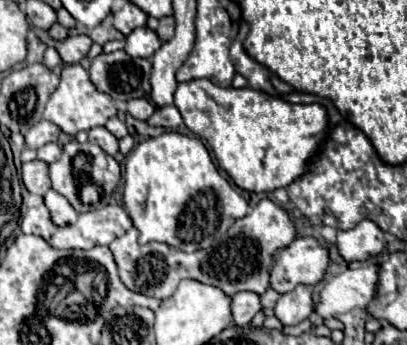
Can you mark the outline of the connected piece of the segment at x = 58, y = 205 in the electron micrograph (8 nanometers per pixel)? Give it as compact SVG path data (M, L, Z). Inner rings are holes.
M49 190L43 198L45 198L45 206L51 212L51 220L53 220L55 226L75 224L75 220L77 220L79 214L71 208L71 204L63 196L59 196L55 190Z

